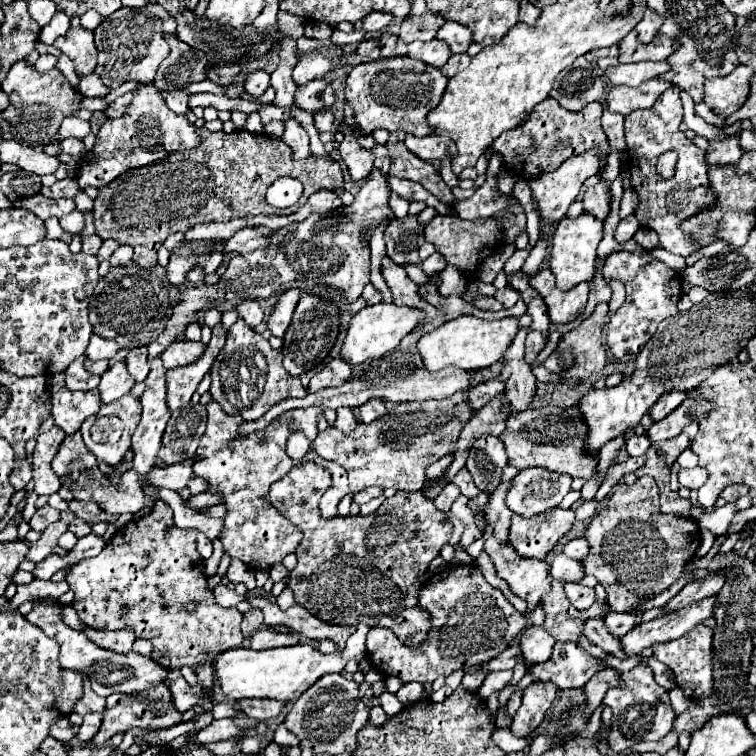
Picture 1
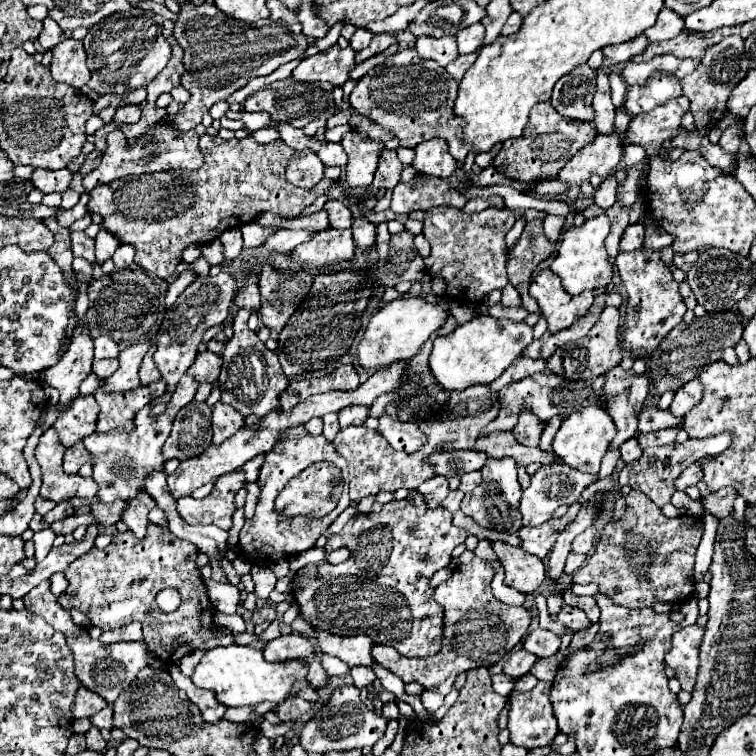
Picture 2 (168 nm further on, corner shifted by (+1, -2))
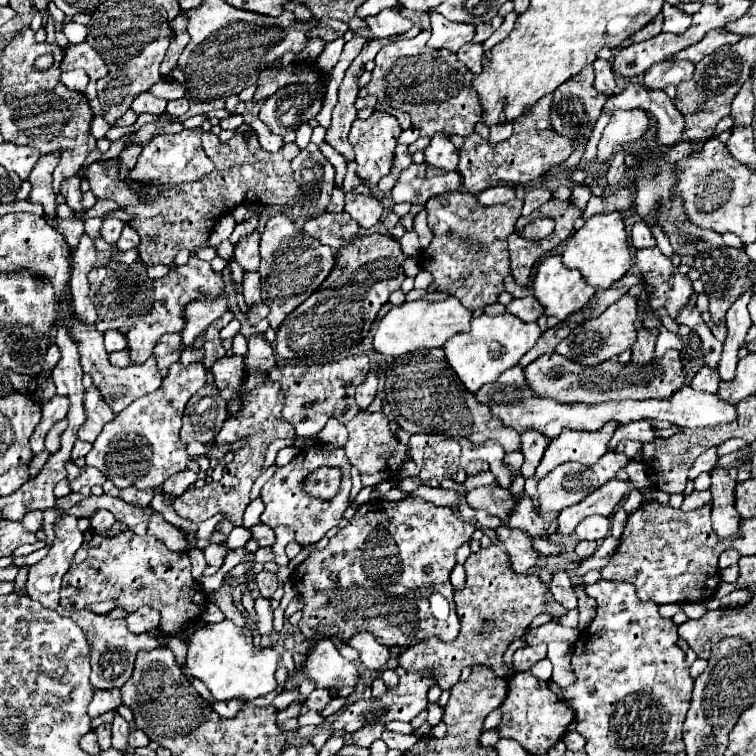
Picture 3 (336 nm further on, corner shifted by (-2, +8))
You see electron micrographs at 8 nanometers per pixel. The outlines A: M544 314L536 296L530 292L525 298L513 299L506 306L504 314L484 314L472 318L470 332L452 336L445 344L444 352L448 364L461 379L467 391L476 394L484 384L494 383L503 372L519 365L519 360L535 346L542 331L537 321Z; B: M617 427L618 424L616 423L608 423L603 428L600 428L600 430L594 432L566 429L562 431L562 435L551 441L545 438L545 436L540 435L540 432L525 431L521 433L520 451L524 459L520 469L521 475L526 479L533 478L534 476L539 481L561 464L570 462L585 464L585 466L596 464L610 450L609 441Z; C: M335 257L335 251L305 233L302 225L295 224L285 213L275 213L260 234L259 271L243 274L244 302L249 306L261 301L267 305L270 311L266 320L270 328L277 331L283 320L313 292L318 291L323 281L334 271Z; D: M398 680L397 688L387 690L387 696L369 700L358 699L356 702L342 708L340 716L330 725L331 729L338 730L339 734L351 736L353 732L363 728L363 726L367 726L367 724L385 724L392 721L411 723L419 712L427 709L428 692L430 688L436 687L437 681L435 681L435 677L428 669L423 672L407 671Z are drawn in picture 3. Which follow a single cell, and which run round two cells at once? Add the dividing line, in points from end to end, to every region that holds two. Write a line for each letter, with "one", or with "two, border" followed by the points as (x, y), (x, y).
A: two, border (506, 311), (516, 315), (523, 322), (536, 323)
B: two, border (550, 441), (544, 449), (534, 476)
C: two, border (258, 271), (261, 289), (259, 295), (262, 300)
D: one

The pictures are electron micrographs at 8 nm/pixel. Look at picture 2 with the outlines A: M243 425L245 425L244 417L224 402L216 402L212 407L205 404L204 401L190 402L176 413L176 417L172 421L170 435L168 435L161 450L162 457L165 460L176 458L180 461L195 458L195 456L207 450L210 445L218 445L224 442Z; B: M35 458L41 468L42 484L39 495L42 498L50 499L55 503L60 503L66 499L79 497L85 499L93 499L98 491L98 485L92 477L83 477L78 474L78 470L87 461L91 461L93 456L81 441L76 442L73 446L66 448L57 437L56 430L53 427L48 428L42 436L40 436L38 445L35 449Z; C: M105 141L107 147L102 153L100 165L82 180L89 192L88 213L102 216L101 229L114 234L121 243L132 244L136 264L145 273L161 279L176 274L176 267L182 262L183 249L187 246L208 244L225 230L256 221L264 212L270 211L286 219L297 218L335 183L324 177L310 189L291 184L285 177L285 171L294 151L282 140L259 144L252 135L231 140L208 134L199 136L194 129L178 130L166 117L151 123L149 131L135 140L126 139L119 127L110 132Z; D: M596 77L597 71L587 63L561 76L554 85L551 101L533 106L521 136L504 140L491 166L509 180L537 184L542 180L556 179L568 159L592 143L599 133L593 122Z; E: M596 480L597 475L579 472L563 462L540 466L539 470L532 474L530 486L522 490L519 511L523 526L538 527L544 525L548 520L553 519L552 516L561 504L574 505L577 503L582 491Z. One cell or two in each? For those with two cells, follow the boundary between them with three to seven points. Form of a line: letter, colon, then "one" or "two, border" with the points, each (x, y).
A: two, border (211, 407), (211, 426), (211, 444)
B: two, border (66, 448), (62, 457), (62, 468), (67, 473), (77, 474)
C: two, border (199, 136), (198, 147), (203, 155), (199, 167), (116, 178), (94, 187), (90, 192)
D: two, border (551, 101), (550, 103), (553, 107), (565, 117), (592, 121)
E: one

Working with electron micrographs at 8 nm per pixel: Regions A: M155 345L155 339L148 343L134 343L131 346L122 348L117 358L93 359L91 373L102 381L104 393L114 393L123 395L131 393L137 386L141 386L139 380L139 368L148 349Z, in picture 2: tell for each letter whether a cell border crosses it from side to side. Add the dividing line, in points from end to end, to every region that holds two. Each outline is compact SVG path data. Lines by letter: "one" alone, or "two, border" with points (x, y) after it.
A: two, border (117, 358), (118, 364), (116, 369), (102, 382)

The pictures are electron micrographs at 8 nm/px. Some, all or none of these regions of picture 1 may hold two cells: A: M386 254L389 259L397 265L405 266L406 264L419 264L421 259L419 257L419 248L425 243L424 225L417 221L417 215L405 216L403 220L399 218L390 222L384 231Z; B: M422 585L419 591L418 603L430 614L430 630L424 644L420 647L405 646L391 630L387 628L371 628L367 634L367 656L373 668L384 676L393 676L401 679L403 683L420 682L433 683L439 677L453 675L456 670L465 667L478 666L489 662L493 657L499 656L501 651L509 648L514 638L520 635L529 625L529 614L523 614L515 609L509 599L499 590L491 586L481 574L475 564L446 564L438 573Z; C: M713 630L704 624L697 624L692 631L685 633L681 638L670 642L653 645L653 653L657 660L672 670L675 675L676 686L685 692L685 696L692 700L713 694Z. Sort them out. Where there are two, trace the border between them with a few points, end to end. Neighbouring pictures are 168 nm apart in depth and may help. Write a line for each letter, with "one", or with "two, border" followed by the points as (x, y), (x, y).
A: one
B: one
C: one

